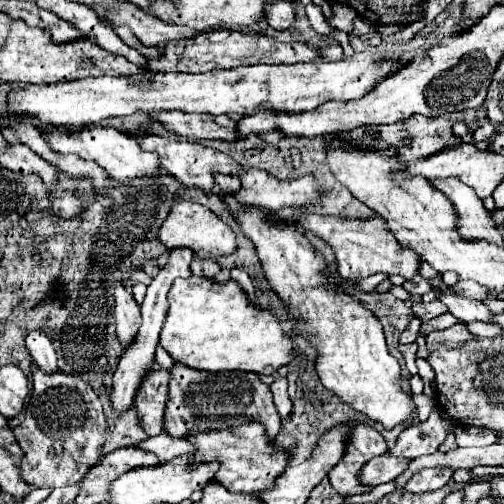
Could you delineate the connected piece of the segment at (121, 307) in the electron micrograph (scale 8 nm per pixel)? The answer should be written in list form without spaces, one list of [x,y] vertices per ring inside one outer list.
[[[115,282],[115,320],[117,320],[117,338],[121,340],[121,344],[125,346],[127,342],[131,342],[131,338],[135,338],[135,330],[139,330],[139,304],[135,302],[131,290],[127,286],[123,286],[123,282]]]

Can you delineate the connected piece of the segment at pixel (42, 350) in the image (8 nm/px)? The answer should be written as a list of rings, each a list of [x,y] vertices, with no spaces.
[[[41,330],[29,332],[27,338],[25,338],[25,344],[27,344],[27,350],[29,350],[29,354],[33,358],[33,364],[37,368],[41,368],[47,374],[55,374],[55,370],[59,370],[53,344]]]

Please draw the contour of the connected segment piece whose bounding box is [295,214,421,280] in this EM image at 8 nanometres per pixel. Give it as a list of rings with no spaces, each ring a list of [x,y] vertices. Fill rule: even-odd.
[[[303,214],[295,220],[295,224],[303,230],[309,230],[317,234],[323,242],[327,242],[335,254],[337,272],[345,280],[359,280],[367,278],[371,274],[383,272],[383,274],[401,274],[405,280],[413,280],[413,276],[419,272],[419,256],[413,252],[407,252],[405,246],[401,246],[393,232],[389,230],[387,222],[381,216],[367,218],[367,220],[349,220],[341,216],[321,216],[321,214]]]

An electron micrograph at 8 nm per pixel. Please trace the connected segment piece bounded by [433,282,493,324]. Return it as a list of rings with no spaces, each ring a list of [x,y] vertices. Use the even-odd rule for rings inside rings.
[[[437,282],[433,288],[439,288],[443,294],[441,294],[441,302],[449,308],[449,312],[459,318],[461,322],[469,322],[469,320],[481,320],[481,322],[487,322],[491,324],[493,320],[493,312],[479,300],[471,300],[471,298],[461,298],[457,294],[453,294],[449,290],[449,286],[445,286],[443,282]]]

